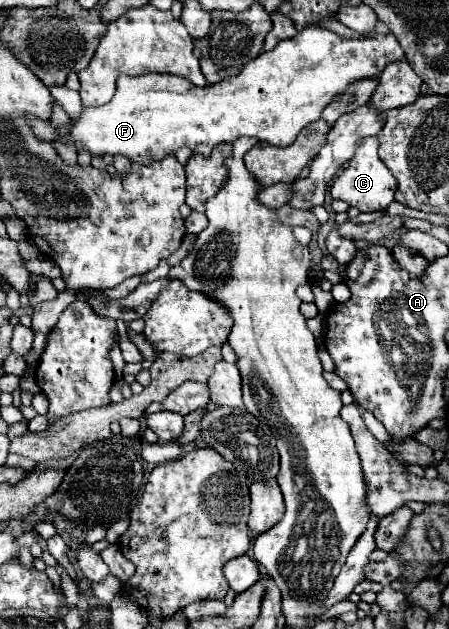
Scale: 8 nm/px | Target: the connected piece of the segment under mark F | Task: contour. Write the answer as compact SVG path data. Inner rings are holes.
M319 25L303 27L295 37L279 41L271 51L263 51L249 65L245 65L237 75L227 77L215 85L195 87L187 77L171 75L171 73L147 73L139 77L119 75L113 99L105 105L83 107L79 119L71 119L69 131L59 135L59 129L41 117L27 117L31 131L39 141L55 143L63 141L67 145L75 145L75 149L87 149L91 157L103 159L105 155L123 155L131 163L151 165L153 161L161 161L165 155L173 155L181 147L189 147L193 153L201 153L203 157L211 155L211 149L223 141L235 141L239 137L257 137L259 141L267 141L275 147L291 145L297 135L311 123L321 117L321 111L351 83L361 79L375 79L383 71L383 67L391 61L405 59L405 51L399 45L393 33L379 35L369 33L361 39L347 39Z

